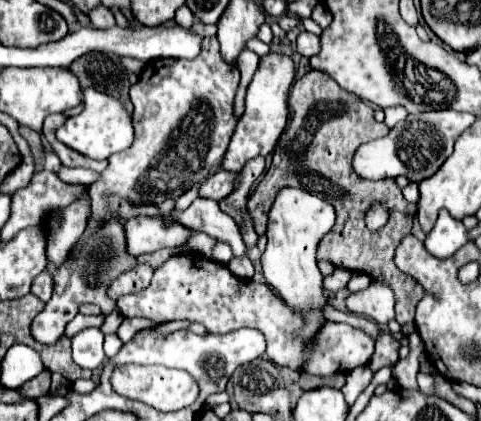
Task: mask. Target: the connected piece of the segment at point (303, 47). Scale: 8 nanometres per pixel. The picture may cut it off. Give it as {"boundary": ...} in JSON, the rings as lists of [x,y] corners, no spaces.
{"boundary":[[[302,32],[300,36],[298,36],[298,52],[302,54],[302,56],[314,56],[314,54],[318,54],[318,50],[320,50],[320,38],[316,36],[316,34],[310,34],[310,32]]]}

